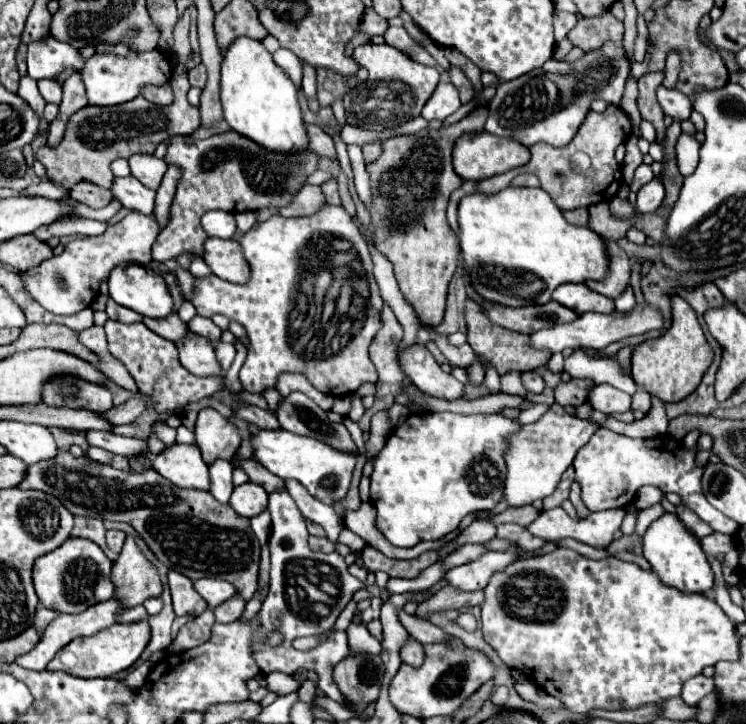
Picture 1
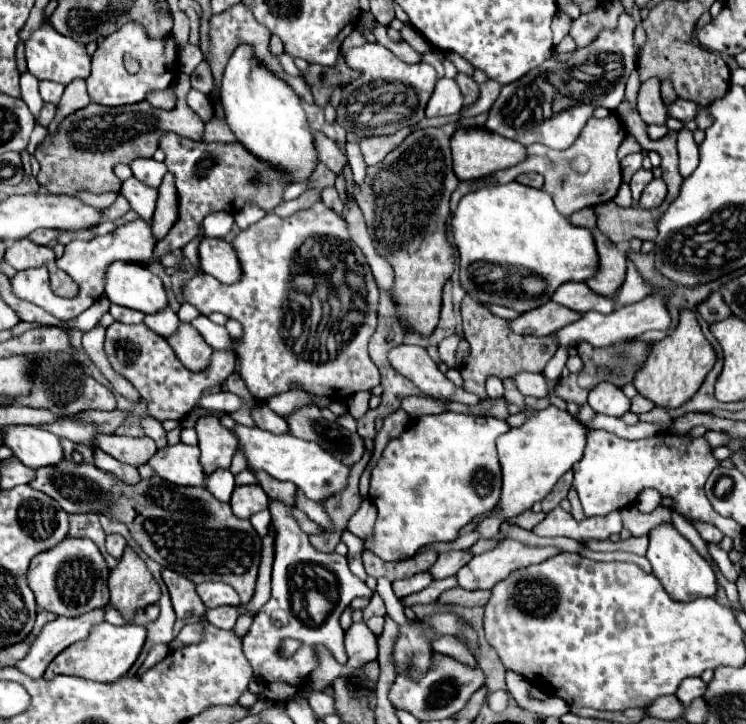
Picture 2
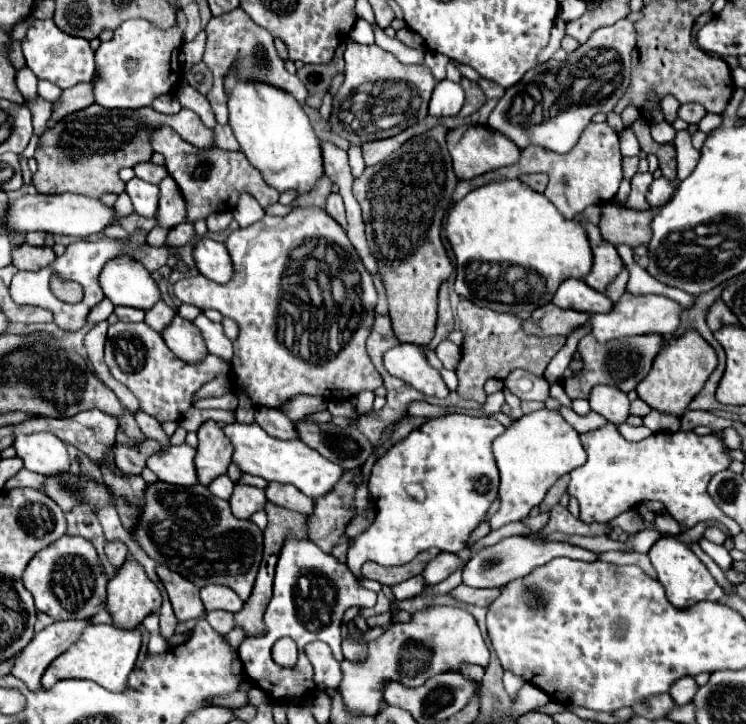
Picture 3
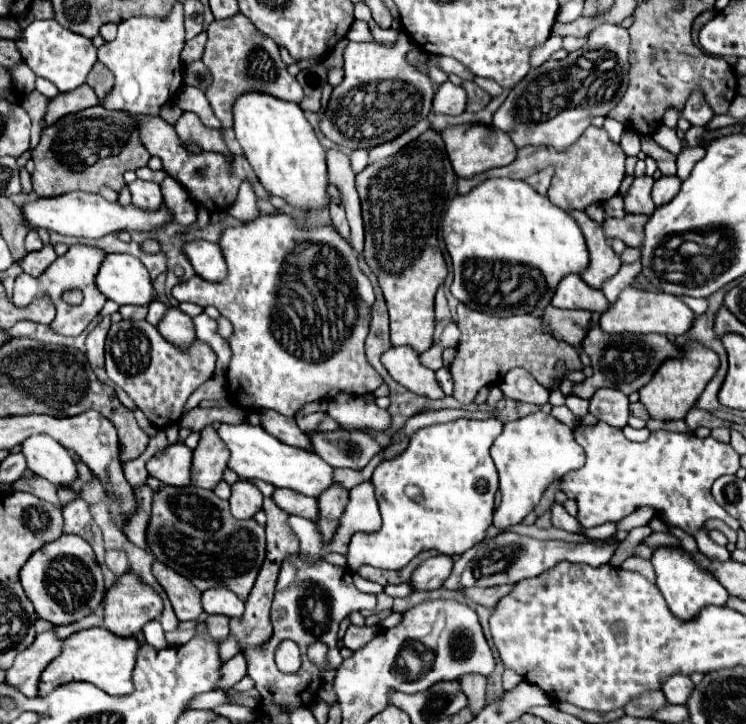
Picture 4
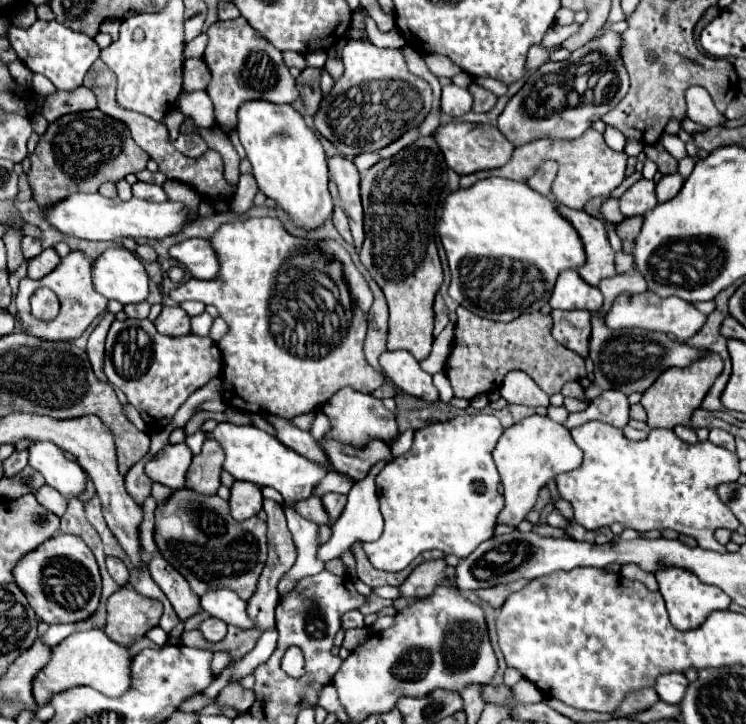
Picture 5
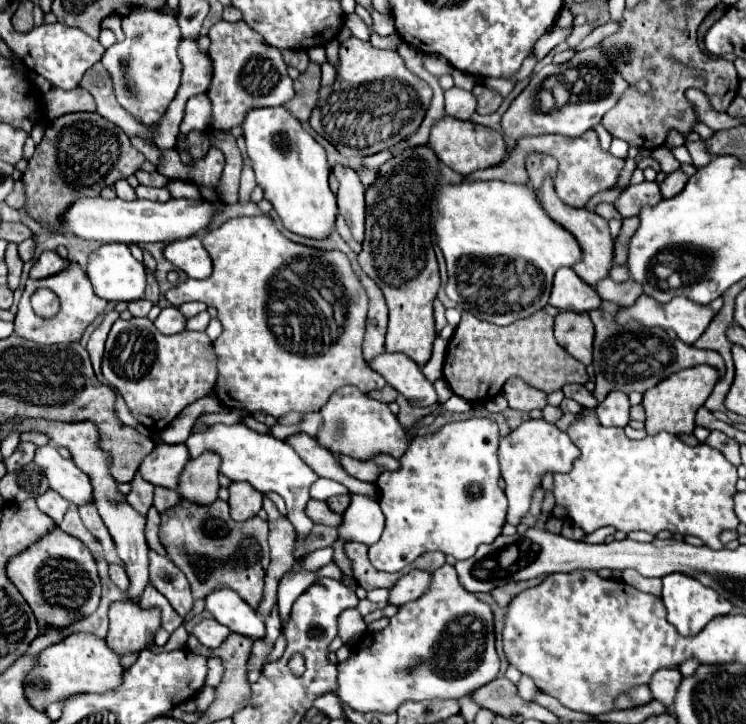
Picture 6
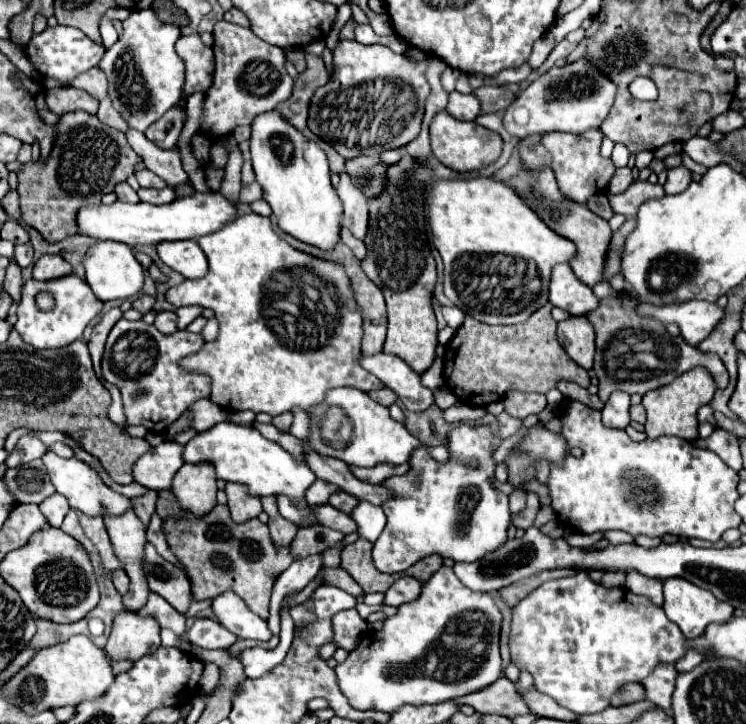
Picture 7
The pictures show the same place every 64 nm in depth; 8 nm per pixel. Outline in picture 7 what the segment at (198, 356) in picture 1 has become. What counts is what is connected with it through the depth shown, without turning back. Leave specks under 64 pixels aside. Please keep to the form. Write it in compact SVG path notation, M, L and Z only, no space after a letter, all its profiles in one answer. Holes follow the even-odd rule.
M164 310L164 312L158 312L154 326L156 326L162 334L174 334L174 332L178 330L176 320L178 320L176 312L172 312L172 310Z

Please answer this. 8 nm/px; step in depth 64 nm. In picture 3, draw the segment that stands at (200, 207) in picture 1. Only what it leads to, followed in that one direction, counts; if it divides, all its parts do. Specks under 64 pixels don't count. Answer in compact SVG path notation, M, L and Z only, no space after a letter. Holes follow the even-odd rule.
M168 126L158 128L152 134L152 148L154 152L160 152L166 158L166 170L168 174L176 180L184 202L186 202L186 222L174 226L168 234L168 246L184 246L188 244L196 232L194 232L194 222L200 218L206 218L214 212L230 212L236 208L240 194L248 192L250 196L254 196L262 208L276 204L280 192L276 192L276 188L272 188L262 176L260 172L256 172L256 168L252 168L252 164L248 164L248 158L238 150L238 152L228 152L222 148L212 146L208 152L202 148L196 148L192 144L188 144L186 140L182 140L174 130L170 130Z

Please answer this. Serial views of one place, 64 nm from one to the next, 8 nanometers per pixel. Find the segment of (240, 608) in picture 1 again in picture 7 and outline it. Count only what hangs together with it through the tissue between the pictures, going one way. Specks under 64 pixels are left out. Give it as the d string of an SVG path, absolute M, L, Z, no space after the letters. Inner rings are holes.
M198 618L190 632L186 632L188 640L196 646L202 646L202 648L210 648L210 650L216 650L216 648L230 648L238 638L228 632L222 624L218 624L216 620L212 618Z

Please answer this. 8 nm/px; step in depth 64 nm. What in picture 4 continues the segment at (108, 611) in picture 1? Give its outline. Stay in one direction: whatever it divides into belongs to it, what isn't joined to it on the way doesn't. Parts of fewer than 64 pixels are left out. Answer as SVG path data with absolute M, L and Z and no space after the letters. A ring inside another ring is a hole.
M54 628L38 634L34 644L16 656L12 668L6 672L6 682L18 686L26 696L36 696L40 674L62 652L62 646L64 638L58 638Z

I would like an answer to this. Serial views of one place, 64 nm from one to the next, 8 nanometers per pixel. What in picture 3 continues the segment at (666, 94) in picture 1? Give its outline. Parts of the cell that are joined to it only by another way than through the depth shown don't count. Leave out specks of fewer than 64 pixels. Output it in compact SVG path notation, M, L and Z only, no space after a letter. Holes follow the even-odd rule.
M690 102L690 104L682 104L682 106L678 108L678 118L682 118L682 120L688 122L688 124L698 124L700 118L702 118L704 114L706 114L704 106L694 104L694 102Z

